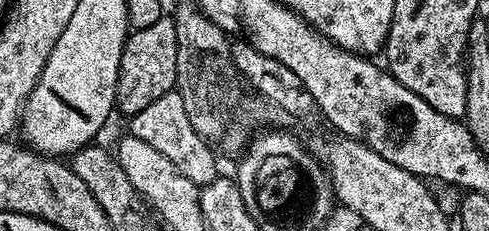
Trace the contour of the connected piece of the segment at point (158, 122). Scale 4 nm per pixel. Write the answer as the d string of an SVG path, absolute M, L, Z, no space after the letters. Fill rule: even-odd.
M171 91L160 95L144 111L140 111L134 117L129 118L129 136L136 139L144 139L144 143L150 144L160 155L164 155L171 161L172 167L184 175L184 179L192 179L199 187L212 183L220 175L218 161L214 158L211 142L205 141L192 127L192 122L188 119L188 110L184 107L184 99L176 91Z

